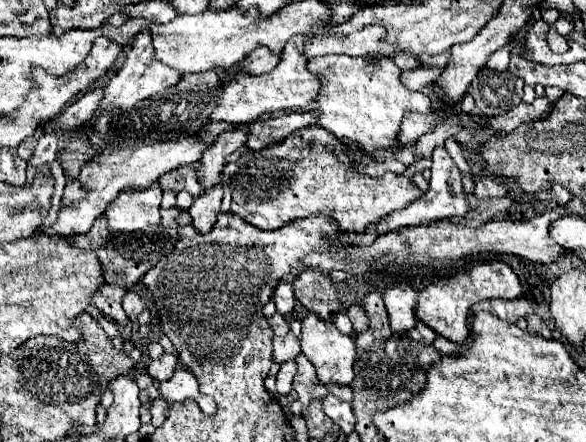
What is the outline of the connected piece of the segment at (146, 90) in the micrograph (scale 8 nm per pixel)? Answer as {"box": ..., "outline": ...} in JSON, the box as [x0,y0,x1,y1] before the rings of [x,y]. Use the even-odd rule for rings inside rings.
{"box":[100,30,182,110],"outline":[[[142,30],[136,38],[132,48],[128,50],[126,62],[120,68],[118,76],[114,76],[106,86],[104,86],[104,98],[100,102],[100,108],[112,108],[112,110],[130,110],[134,108],[140,100],[150,98],[168,86],[176,86],[180,82],[182,74],[178,70],[172,70],[170,66],[164,66],[162,62],[156,60],[156,52],[152,46],[152,34],[148,30]]]}

